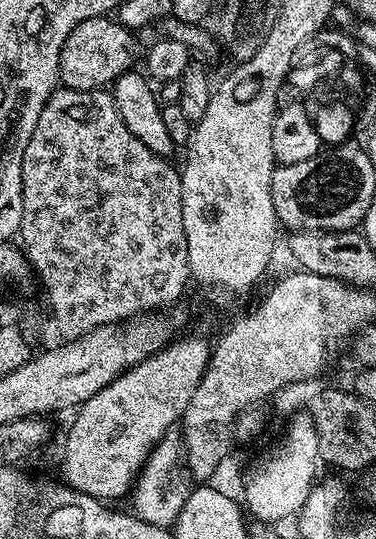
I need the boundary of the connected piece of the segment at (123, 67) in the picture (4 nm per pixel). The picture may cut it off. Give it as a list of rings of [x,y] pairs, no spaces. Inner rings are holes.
[[[110,16],[90,17],[77,27],[65,39],[59,64],[59,79],[62,88],[73,91],[93,91],[110,86],[123,73],[132,72],[135,52],[139,45],[135,42],[136,34],[119,24]]]

